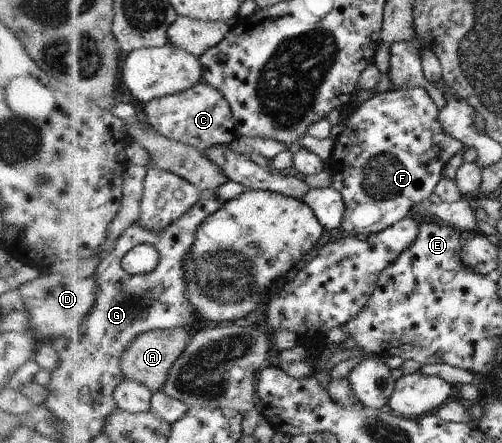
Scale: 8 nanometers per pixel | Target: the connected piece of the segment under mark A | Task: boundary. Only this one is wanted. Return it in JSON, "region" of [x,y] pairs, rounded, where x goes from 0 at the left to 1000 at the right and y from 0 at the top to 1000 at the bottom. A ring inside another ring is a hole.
{"region":[[[357,736],[349,745],[305,745],[281,754],[281,761],[273,763],[245,799],[247,842],[255,853],[277,858],[277,862],[297,871],[309,887],[317,887],[329,876],[349,817],[367,804],[384,756],[384,743],[365,736]]]}

